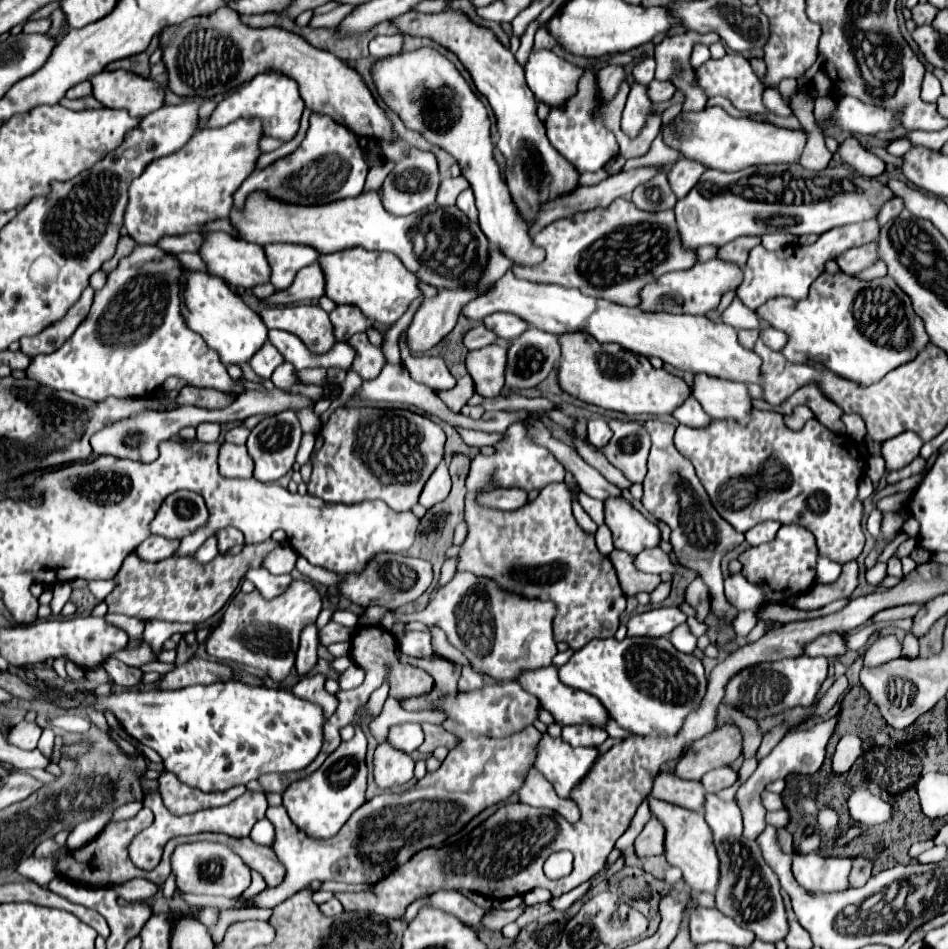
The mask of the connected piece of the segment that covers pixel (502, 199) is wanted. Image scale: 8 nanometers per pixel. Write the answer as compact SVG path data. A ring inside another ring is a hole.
M420 48L378 60L372 68L372 76L380 96L394 112L398 112L406 128L420 132L428 142L444 148L456 158L462 168L462 176L474 190L480 228L490 244L498 246L502 254L516 266L540 264L544 260L544 250L540 250L540 246L536 248L536 244L532 242L528 226L520 218L508 194L502 170L494 158L486 108L470 90L456 66L440 52L432 48Z

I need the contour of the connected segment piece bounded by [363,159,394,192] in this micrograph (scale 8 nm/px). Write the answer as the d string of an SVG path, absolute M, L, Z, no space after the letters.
M387 159L384 164L373 167L369 170L363 192L378 190L385 180L385 177L394 168L393 161Z

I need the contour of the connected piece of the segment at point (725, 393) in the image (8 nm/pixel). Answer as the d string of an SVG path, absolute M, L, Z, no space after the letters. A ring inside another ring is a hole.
M698 374L692 384L692 396L714 420L732 418L746 426L752 418L754 406L744 384Z

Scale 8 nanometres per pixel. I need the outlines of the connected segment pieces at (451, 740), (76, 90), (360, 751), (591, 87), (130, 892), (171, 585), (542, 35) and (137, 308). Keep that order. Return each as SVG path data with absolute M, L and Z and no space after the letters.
M424 724L424 734L426 734L426 738L424 738L422 746L418 748L418 752L422 752L422 754L428 754L428 752L432 752L432 750L438 748L438 746L452 748L452 746L458 744L456 736L452 736L450 732L446 732L446 730L444 730L442 726L438 726L438 724Z
M80 82L80 84L72 86L72 88L66 92L66 98L84 98L84 96L88 96L88 94L92 94L90 82Z
M360 728L350 742L342 742L334 754L308 778L302 778L282 794L284 808L288 810L290 820L304 830L310 838L330 838L334 836L356 808L366 802L368 786L368 768L366 768L366 736Z
M584 68L584 74L578 80L578 90L562 106L552 106L546 118L546 132L550 144L578 170L578 172L596 172L604 168L612 158L620 154L616 136L604 126L604 116L600 114L600 90L596 82L596 72Z
M136 878L136 880L130 880L126 882L124 886L120 888L114 888L114 892L124 898L126 902L148 902L150 898L154 898L158 894L158 886L148 882L148 880L142 880L142 878Z
M274 540L262 542L260 546L244 546L238 556L218 554L212 562L198 566L186 558L166 558L160 562L140 562L140 558L132 552L124 560L124 568L116 574L116 588L106 596L110 614L126 614L140 620L166 620L166 622L190 622L202 624L210 616L214 616L234 594L238 588L244 570L248 566L260 566L266 552L278 546Z
M542 26L542 28L538 28L538 32L536 32L534 44L536 44L536 48L554 48L554 46L558 44L558 40L550 34L550 30L548 30L546 26Z
M138 244L130 256L122 258L118 266L108 274L108 280L102 290L96 292L90 314L78 326L78 330L64 342L64 346L50 354L34 356L28 366L28 378L38 380L44 386L54 390L68 390L80 398L88 398L100 402L108 396L114 398L144 398L158 390L166 378L178 376L186 380L186 384L196 388L216 388L222 392L238 392L242 394L244 382L232 380L228 376L226 366L218 360L214 350L208 350L206 342L200 334L192 332L186 326L186 318L182 314L180 300L180 282L184 276L184 266L172 252L164 252L158 246Z

